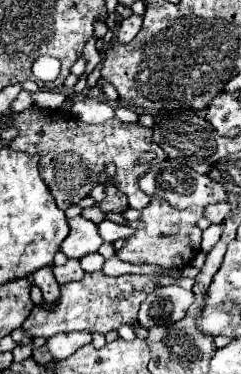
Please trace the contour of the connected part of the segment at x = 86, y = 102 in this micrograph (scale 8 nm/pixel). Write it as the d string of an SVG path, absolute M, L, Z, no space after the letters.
M88 97L82 101L74 101L70 115L80 119L80 121L86 121L86 123L104 123L104 121L114 117L114 109L98 99Z

